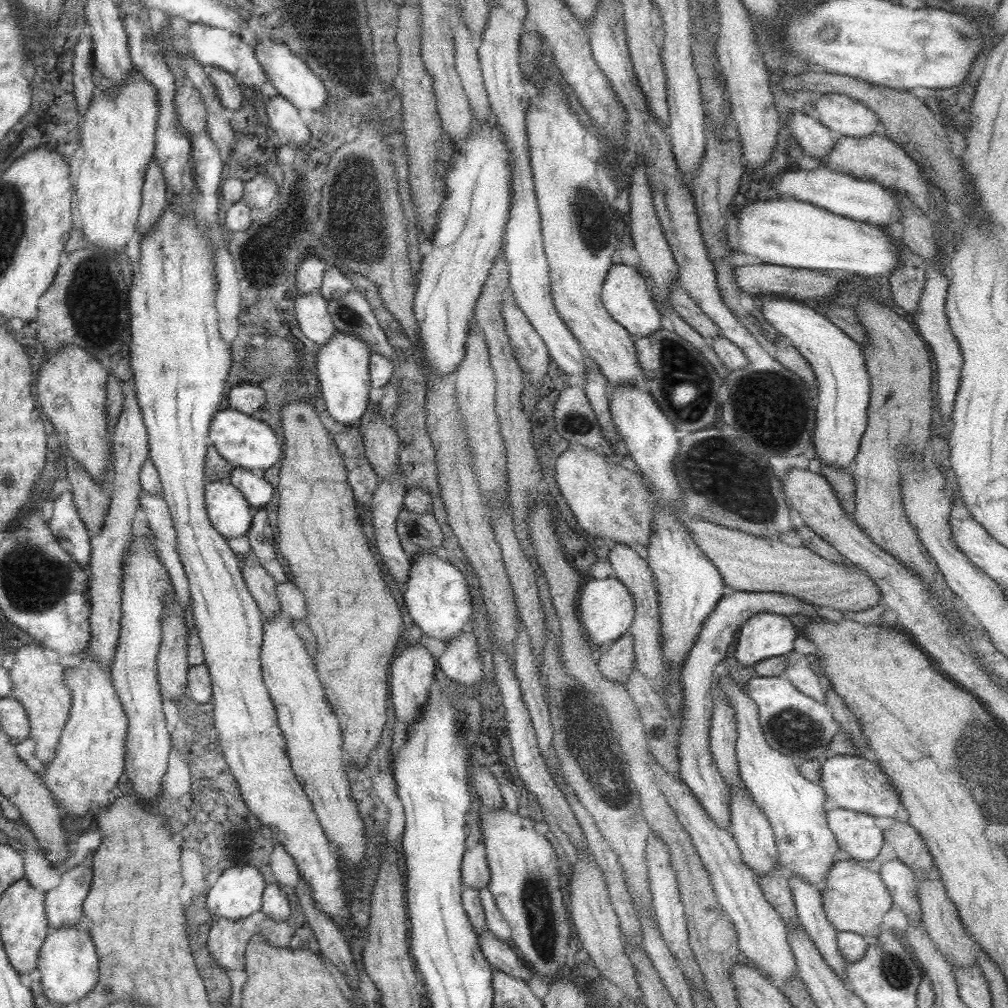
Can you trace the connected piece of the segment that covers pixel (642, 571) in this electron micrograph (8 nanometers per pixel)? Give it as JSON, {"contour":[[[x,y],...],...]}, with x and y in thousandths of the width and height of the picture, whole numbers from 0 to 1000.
{"contour":[[[614,539],[609,540],[609,543],[604,546],[602,557],[607,563],[607,570],[616,576],[628,594],[629,610],[619,629],[627,633],[629,662],[636,671],[647,677],[650,685],[657,686],[663,663],[657,656],[654,602],[647,567],[640,555],[629,548],[629,543],[622,543]]]}

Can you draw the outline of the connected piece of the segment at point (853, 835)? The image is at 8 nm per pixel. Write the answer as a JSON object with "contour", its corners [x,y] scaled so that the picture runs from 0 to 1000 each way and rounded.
{"contour":[[[828,802],[828,804],[822,804],[819,807],[818,813],[820,822],[826,826],[832,843],[840,845],[844,852],[856,855],[866,853],[870,849],[877,832],[875,824],[867,817],[868,812],[866,810]]]}

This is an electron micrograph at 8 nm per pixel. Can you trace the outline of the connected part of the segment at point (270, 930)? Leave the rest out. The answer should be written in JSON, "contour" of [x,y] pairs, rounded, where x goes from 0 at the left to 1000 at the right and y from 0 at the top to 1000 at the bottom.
{"contour":[[[257,903],[237,913],[213,912],[204,927],[204,939],[213,956],[216,956],[216,959],[221,964],[224,964],[231,988],[237,988],[237,982],[239,982],[244,971],[240,946],[242,945],[245,934],[250,929],[258,929],[265,937],[273,940],[286,940],[287,933],[290,929],[290,921],[286,912],[269,913]]]}

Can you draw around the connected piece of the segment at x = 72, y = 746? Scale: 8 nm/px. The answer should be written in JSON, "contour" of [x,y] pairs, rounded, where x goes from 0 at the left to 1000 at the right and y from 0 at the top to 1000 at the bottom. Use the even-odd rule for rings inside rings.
{"contour":[[[82,643],[81,647],[83,650],[82,654],[78,656],[78,660],[72,663],[63,662],[63,678],[69,685],[70,700],[57,739],[55,739],[55,750],[53,750],[53,754],[49,754],[49,757],[43,760],[43,766],[38,768],[43,779],[49,783],[55,799],[59,801],[62,813],[68,813],[68,811],[78,813],[82,810],[90,810],[93,806],[106,800],[111,794],[109,786],[117,779],[117,773],[123,762],[123,730],[126,715],[115,687],[112,685],[109,666],[107,661],[91,655],[91,652],[87,651],[85,643]]]}

